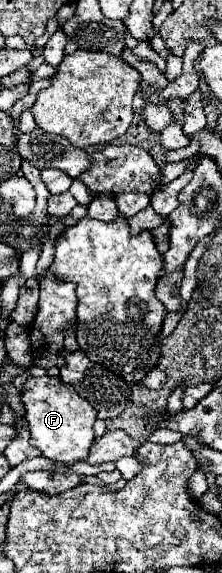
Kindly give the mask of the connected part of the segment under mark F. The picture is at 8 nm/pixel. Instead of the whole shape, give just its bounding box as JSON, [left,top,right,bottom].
[21,375,97,463]

